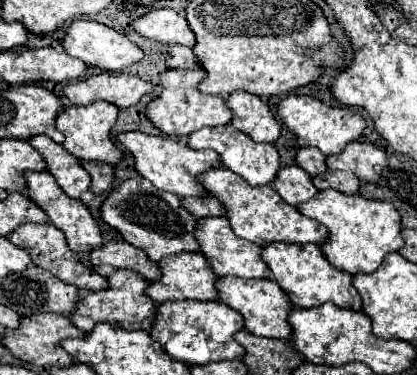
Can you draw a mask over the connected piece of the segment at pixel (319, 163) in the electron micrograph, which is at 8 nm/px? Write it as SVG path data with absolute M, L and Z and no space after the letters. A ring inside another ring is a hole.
M302 147L296 155L296 161L312 177L320 175L320 173L326 173L326 169L328 169L326 167L326 155L322 151L318 151L316 147Z

